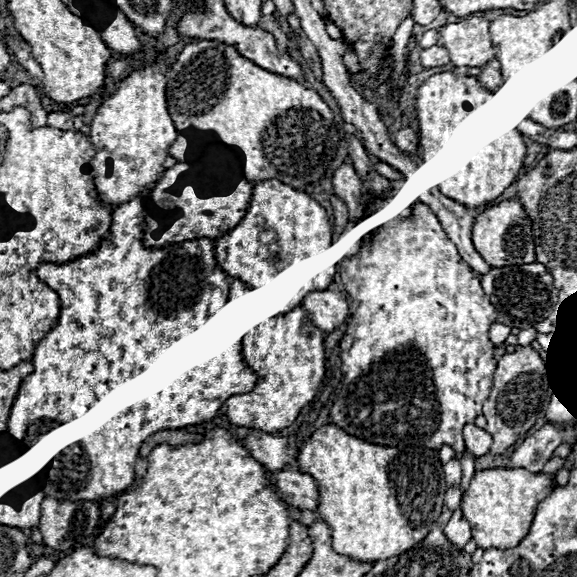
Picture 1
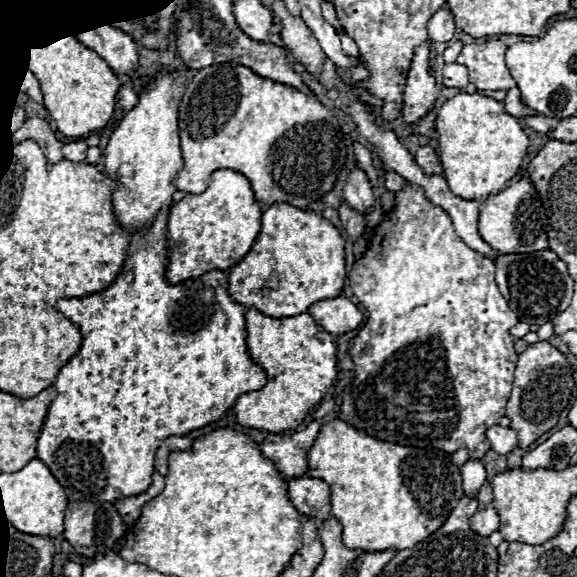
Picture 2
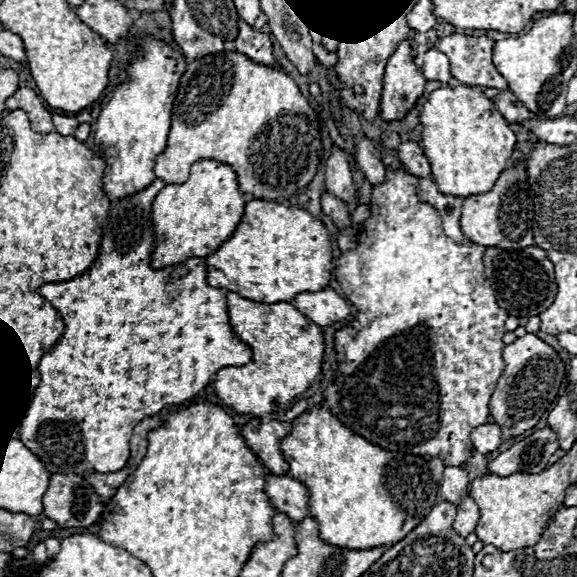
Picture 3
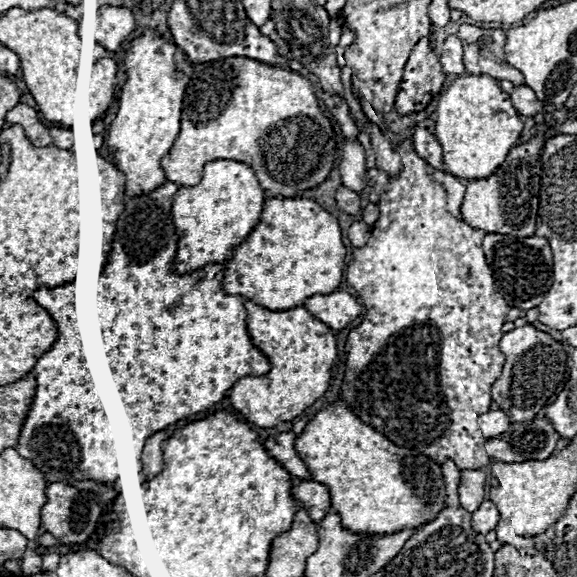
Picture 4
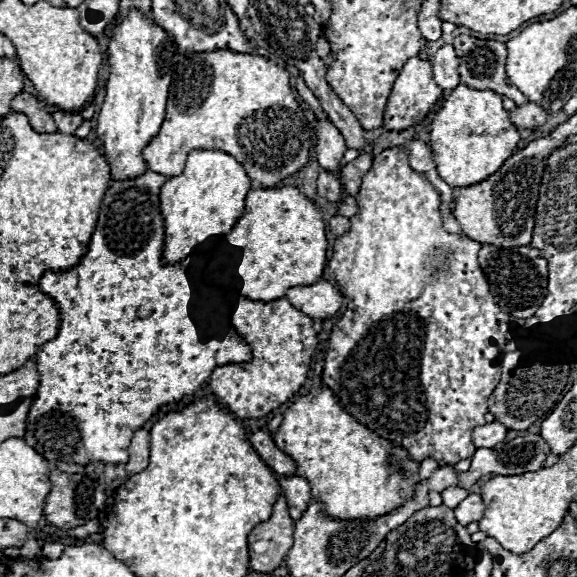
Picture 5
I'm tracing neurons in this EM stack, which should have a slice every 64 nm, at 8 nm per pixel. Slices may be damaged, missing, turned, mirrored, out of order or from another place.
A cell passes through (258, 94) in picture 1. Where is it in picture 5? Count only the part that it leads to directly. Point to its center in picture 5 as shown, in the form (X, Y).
(236, 102)

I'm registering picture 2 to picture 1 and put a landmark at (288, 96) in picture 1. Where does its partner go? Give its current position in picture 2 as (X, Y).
(304, 114)

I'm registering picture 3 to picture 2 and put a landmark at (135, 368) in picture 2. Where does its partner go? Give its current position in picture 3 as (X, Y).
(117, 351)

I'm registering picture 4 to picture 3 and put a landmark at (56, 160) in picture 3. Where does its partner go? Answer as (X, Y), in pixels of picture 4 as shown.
(52, 175)

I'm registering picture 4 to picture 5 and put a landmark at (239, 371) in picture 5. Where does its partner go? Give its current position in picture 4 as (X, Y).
(258, 379)

